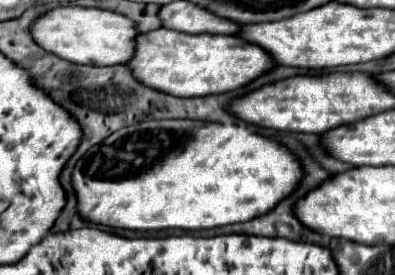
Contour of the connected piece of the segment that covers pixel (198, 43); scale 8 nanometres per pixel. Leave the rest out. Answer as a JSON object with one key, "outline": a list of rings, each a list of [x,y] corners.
{"outline":[[[159,28],[155,32],[137,36],[135,56],[129,66],[133,70],[133,76],[151,88],[175,96],[209,96],[247,86],[261,74],[273,70],[275,60],[263,48],[239,36],[185,34]]]}

